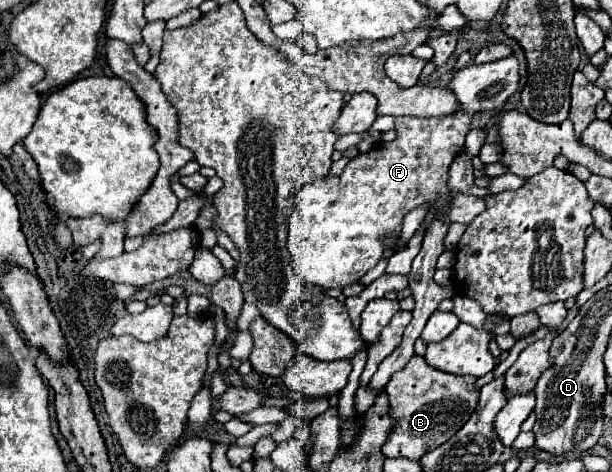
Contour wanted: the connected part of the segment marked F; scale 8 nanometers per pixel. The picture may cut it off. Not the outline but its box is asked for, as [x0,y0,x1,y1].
[286,56,518,288]

